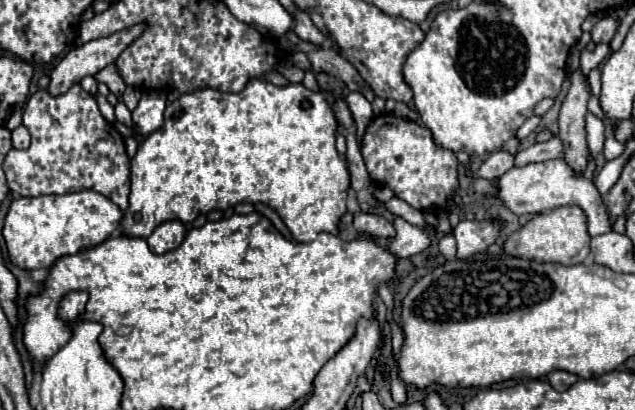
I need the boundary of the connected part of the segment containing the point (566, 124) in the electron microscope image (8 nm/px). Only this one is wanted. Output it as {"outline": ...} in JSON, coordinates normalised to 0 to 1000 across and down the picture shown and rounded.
{"outline":[[[912,176],[899,190],[896,229],[880,278],[880,337],[890,351],[890,390],[906,420],[918,420],[924,400],[924,341],[921,341],[921,273],[928,220]]]}

